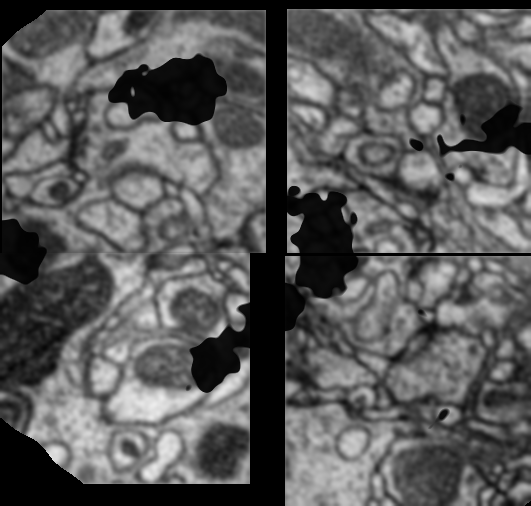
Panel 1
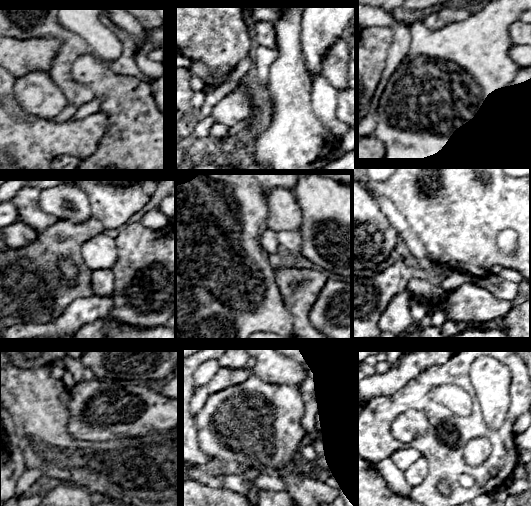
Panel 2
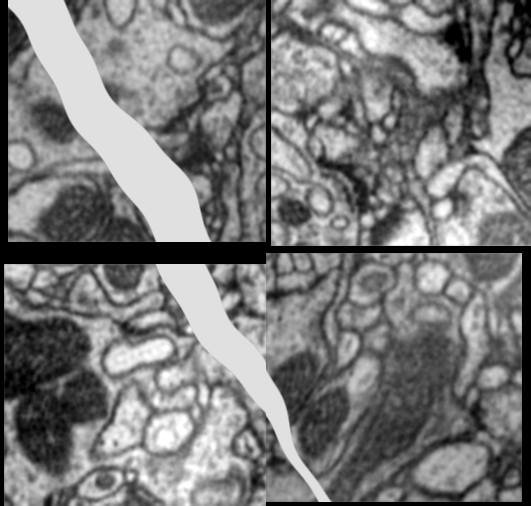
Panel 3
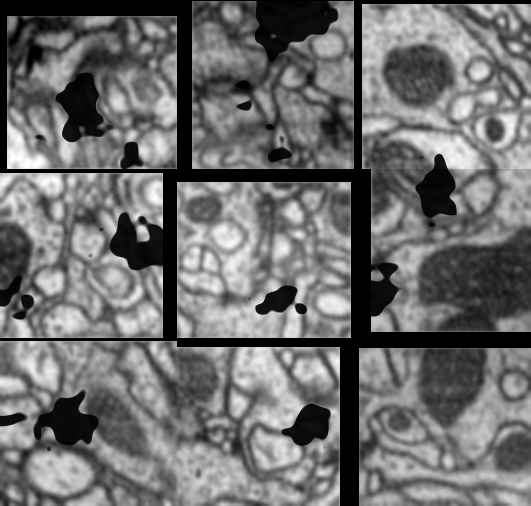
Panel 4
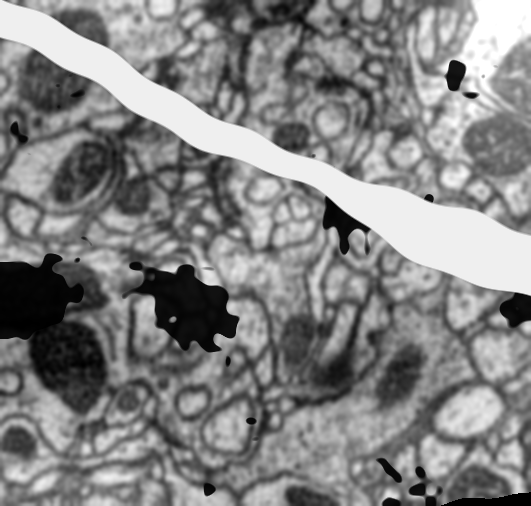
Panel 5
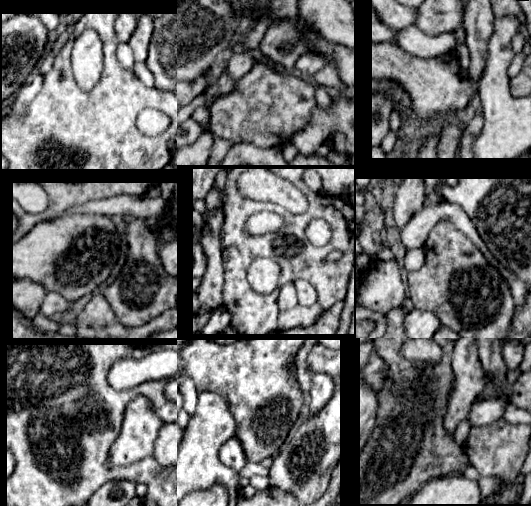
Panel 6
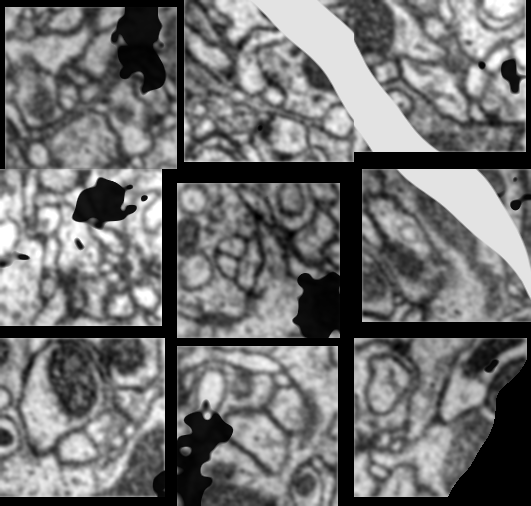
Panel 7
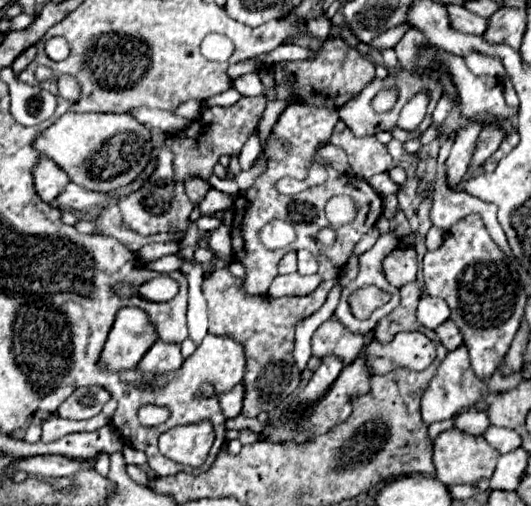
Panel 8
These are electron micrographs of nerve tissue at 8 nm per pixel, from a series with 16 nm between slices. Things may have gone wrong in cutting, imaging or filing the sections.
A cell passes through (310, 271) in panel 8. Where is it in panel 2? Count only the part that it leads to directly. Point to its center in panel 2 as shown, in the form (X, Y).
(416, 475)

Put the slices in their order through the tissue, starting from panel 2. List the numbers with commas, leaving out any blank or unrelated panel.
2, 3, 6, 1, 7, 4, 8, 5

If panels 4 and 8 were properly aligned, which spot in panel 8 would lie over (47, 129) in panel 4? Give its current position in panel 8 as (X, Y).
(478, 153)

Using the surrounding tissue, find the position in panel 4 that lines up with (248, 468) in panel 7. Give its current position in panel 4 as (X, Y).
(403, 366)

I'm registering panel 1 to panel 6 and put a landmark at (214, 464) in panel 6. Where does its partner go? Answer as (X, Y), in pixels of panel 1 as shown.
(164, 132)

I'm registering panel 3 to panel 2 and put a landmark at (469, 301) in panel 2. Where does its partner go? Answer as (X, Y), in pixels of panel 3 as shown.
(217, 120)

